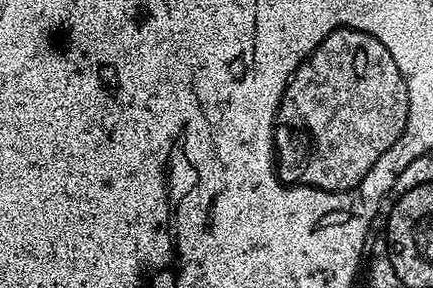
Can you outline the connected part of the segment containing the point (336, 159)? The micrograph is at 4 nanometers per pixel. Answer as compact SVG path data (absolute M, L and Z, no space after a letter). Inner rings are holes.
M337 29L314 48L312 55L294 73L310 81L310 97L312 101L316 99L316 103L310 103L310 109L304 109L304 113L294 113L290 111L290 105L281 103L278 105L278 119L302 119L314 131L332 135L332 167L350 169L350 163L356 163L356 169L360 171L354 175L340 171L330 173L338 181L334 183L334 193L336 187L343 191L357 190L364 175L368 175L366 165L374 165L406 131L406 121L410 117L408 87L404 75L400 75L400 67L396 67L396 59L388 55L388 47L384 47L380 39L359 29ZM350 155L356 157L348 159Z

